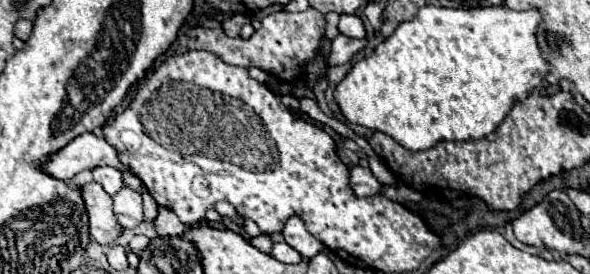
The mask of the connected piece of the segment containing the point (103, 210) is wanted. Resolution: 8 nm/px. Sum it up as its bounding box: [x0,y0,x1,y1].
[81,182,121,244]

